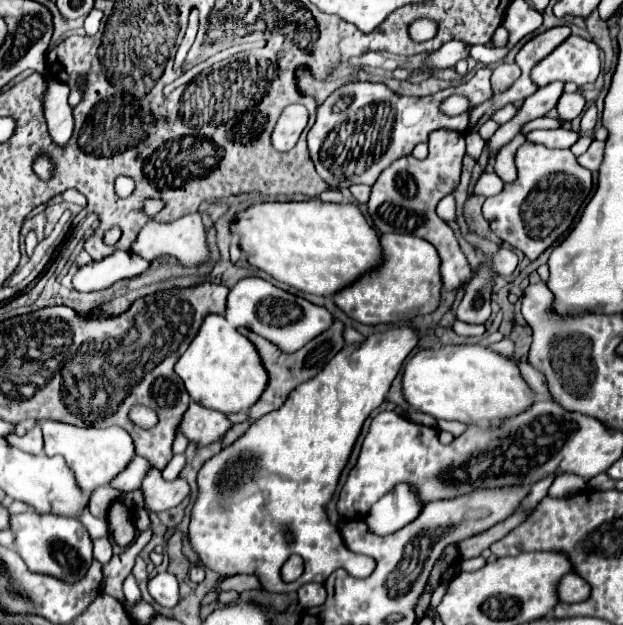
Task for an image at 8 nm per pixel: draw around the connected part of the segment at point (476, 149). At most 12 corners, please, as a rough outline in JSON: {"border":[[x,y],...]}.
{"border":[[477,132],[465,136],[466,156],[478,160],[485,141]]}

